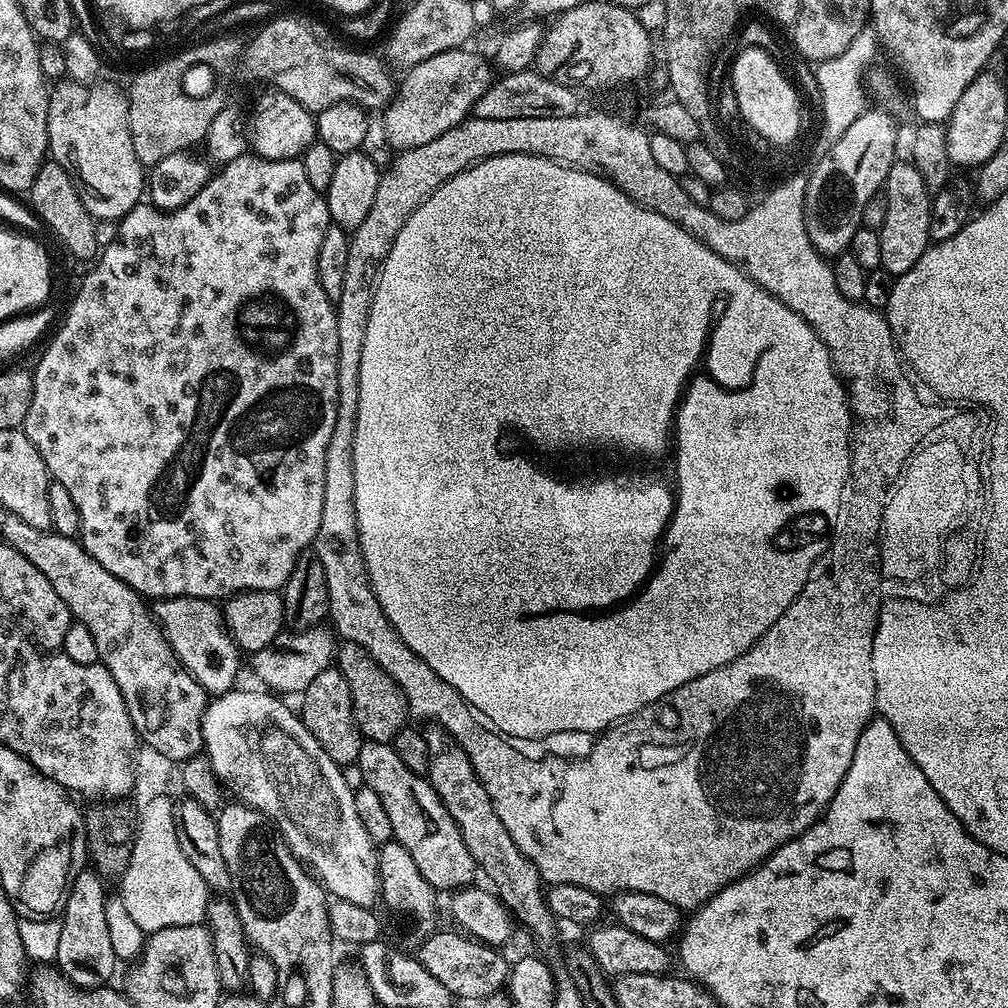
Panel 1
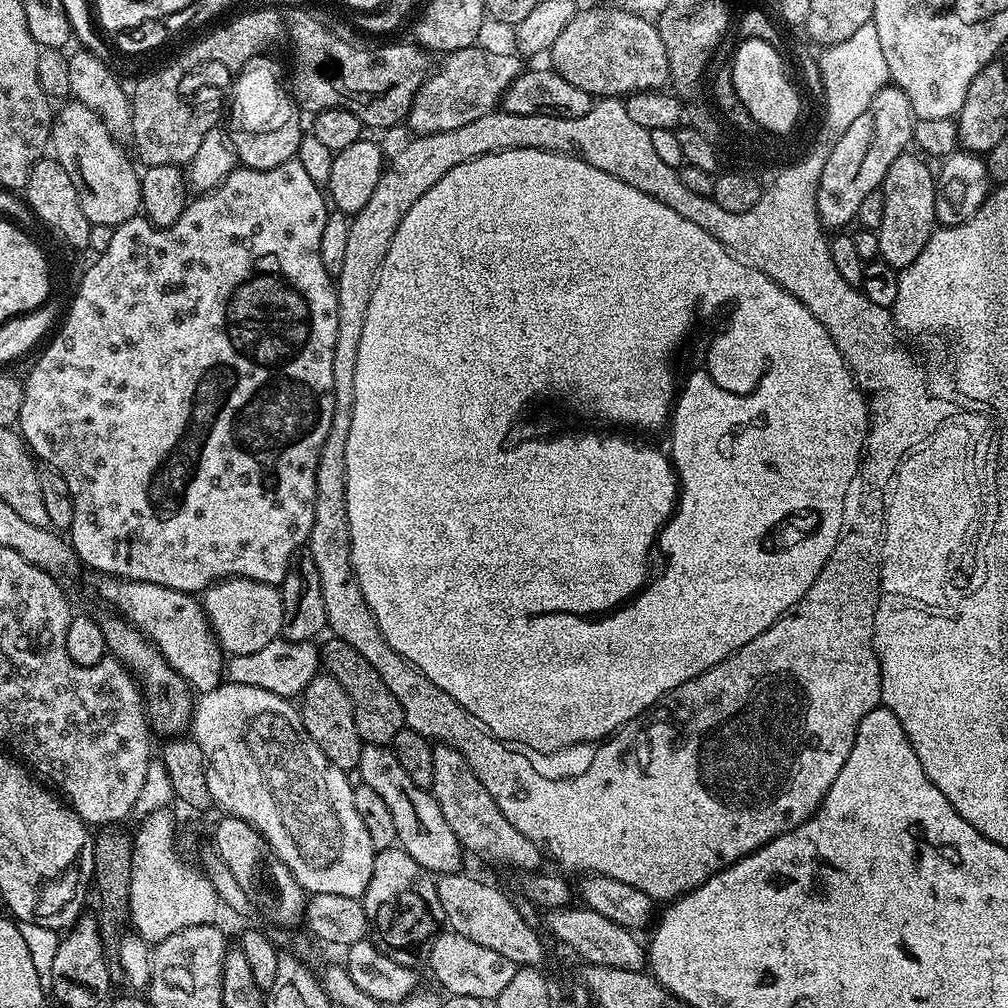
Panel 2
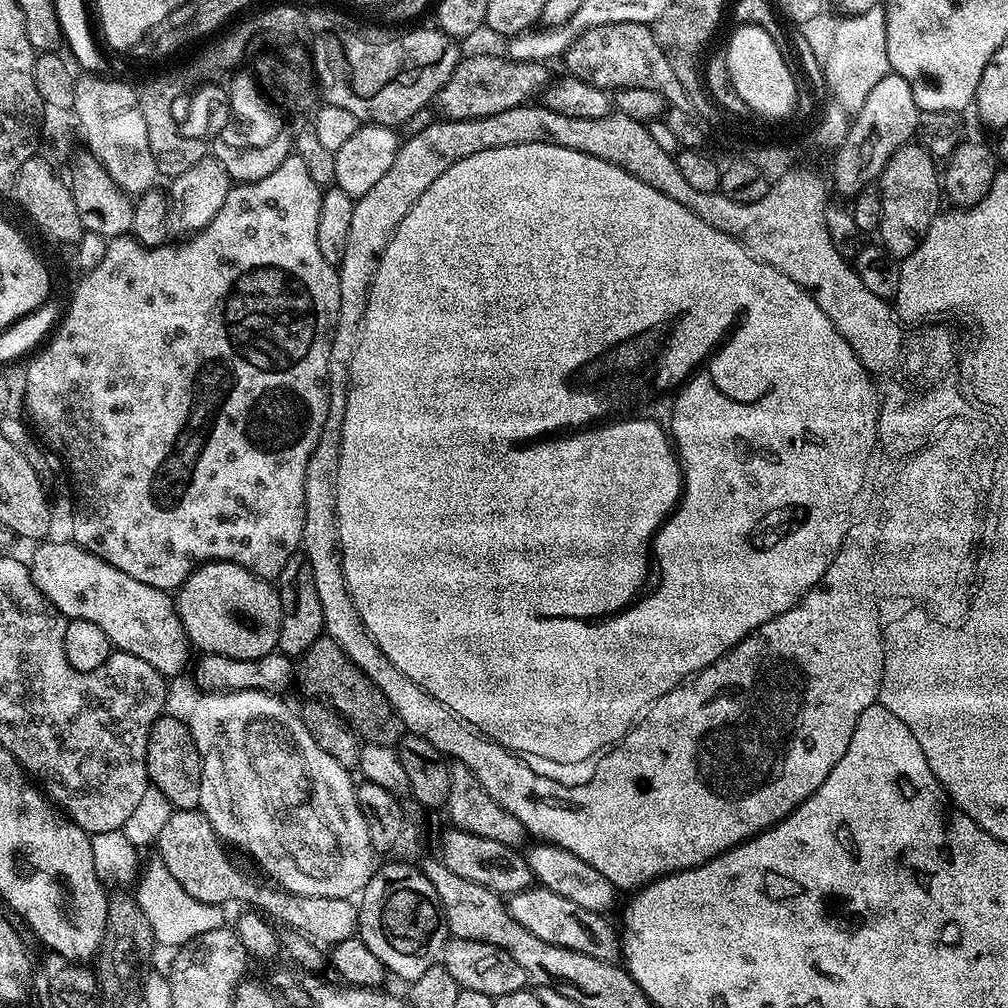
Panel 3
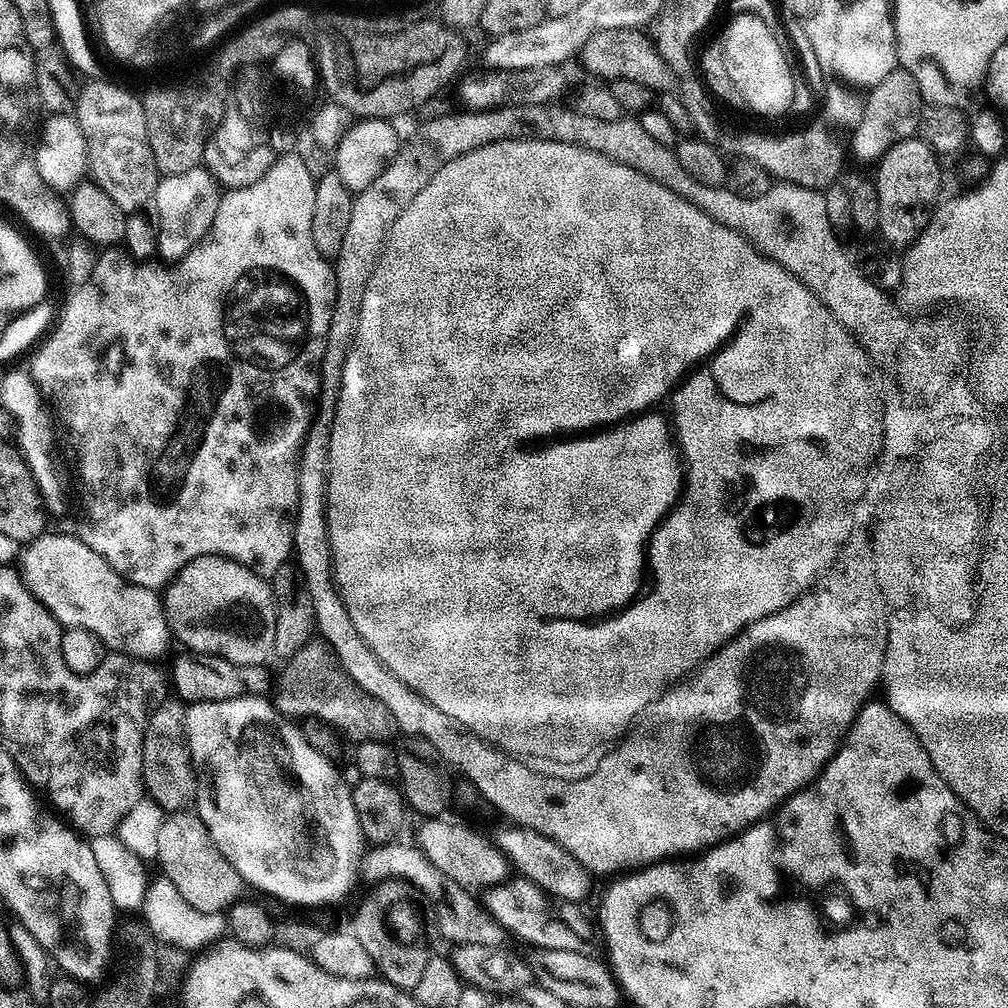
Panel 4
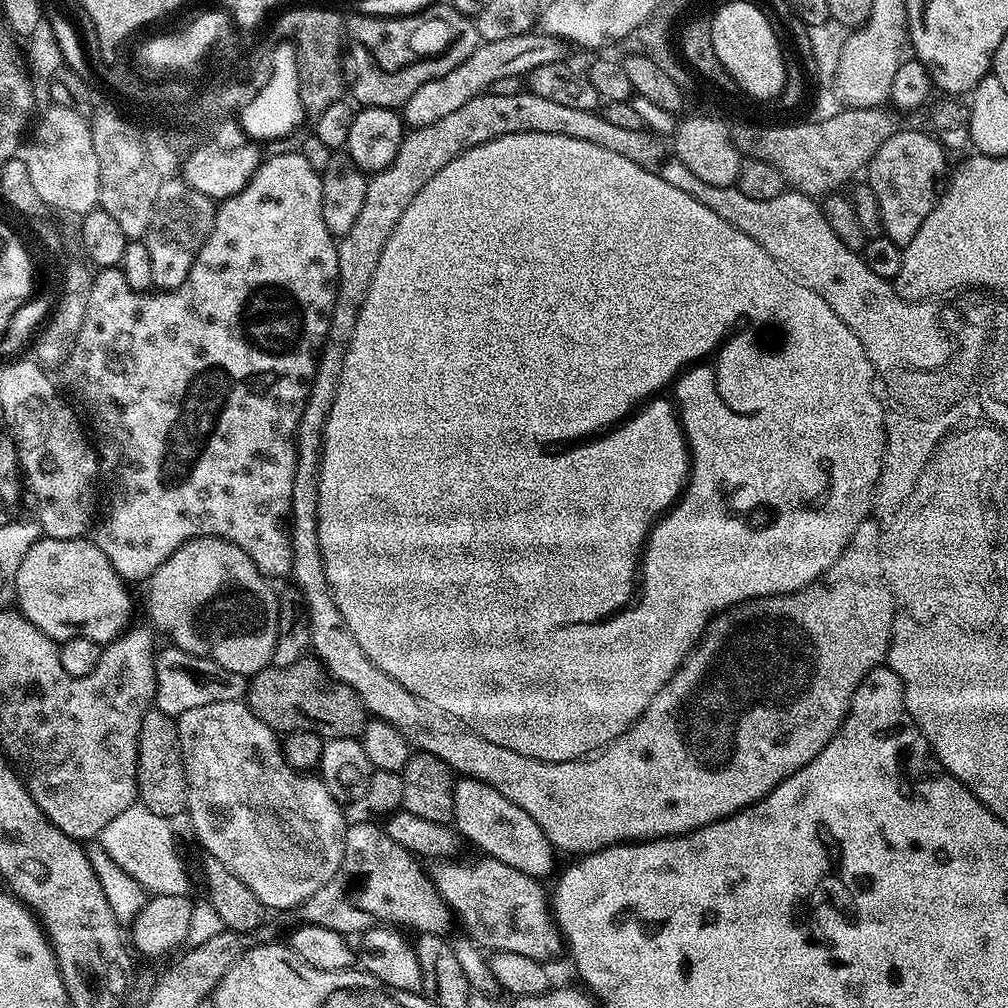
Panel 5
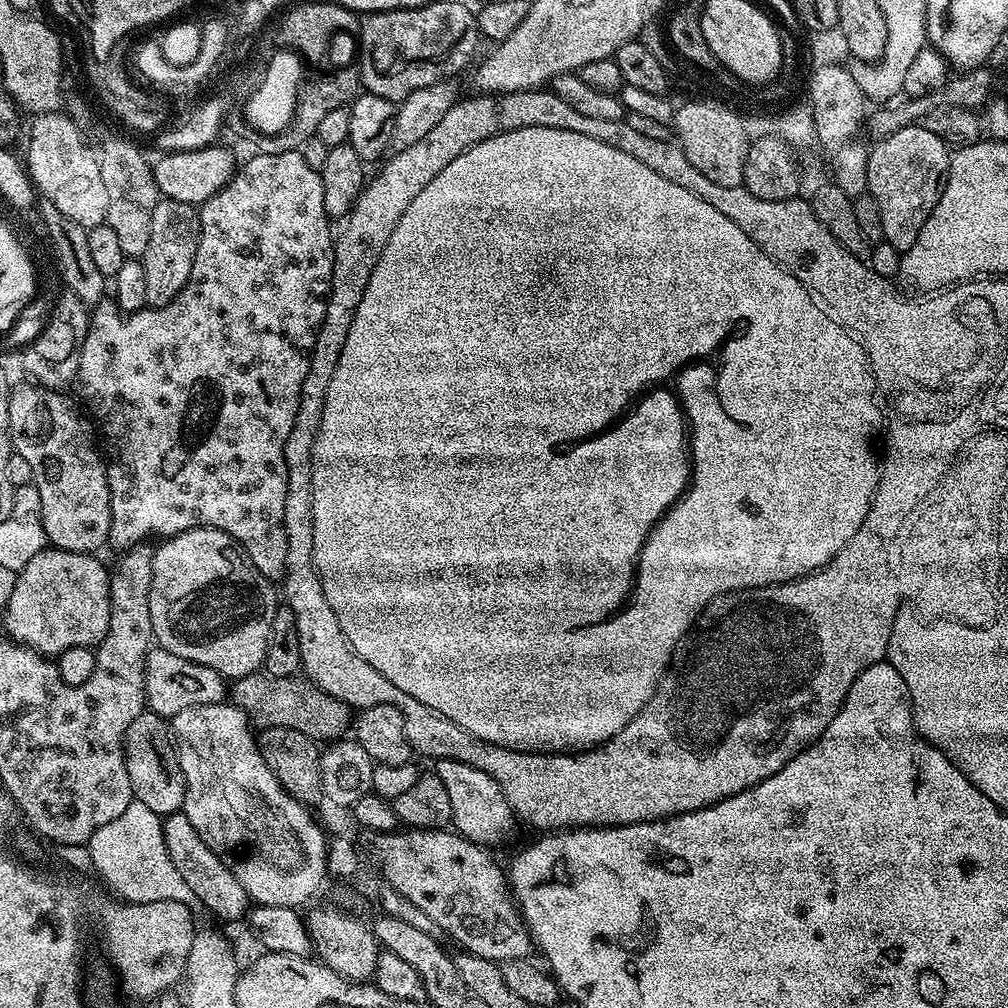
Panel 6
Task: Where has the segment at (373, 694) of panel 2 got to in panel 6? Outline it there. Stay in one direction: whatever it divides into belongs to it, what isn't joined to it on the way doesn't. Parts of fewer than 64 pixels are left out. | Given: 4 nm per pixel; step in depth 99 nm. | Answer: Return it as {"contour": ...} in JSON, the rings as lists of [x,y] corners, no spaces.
{"contour":[[[259,671],[249,676],[239,677],[231,685],[230,700],[248,715],[249,721],[257,729],[286,726],[290,730],[302,730],[302,734],[306,734],[311,740],[317,742],[340,740],[347,733],[344,732],[347,728],[349,731],[354,720],[353,713],[347,704],[333,699],[332,696],[328,696],[317,688],[311,680],[296,674],[288,677],[274,677]]]}

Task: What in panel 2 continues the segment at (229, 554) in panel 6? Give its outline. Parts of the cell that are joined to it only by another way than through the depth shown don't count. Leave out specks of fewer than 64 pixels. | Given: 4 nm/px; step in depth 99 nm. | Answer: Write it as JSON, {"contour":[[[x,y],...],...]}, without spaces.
{"contour":[[[233,576],[205,588],[202,605],[220,647],[228,656],[254,654],[280,636],[282,630],[282,598],[280,589],[274,584],[263,584]]]}

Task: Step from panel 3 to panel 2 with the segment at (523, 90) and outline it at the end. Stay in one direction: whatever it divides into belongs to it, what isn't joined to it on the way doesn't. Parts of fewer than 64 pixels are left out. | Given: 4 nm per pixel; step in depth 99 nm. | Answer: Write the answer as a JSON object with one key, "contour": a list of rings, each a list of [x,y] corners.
{"contour":[[[473,46],[463,48],[457,52],[447,53],[440,64],[440,69],[433,71],[425,80],[424,85],[418,90],[414,102],[410,106],[406,117],[406,124],[413,128],[416,136],[426,134],[438,134],[446,130],[458,130],[462,126],[467,126],[470,122],[482,118],[482,114],[490,114],[497,111],[498,105],[503,101],[506,90],[522,73],[521,57],[516,54],[507,56],[504,52],[491,52],[488,48]]]}

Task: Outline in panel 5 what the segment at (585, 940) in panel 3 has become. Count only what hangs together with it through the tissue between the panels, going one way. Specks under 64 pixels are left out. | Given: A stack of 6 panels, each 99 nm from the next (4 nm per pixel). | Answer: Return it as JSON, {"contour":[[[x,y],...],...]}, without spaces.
{"contour":[[[479,858],[473,864],[444,862],[434,872],[436,888],[452,909],[455,919],[487,950],[526,954],[541,962],[549,962],[566,944],[556,927],[550,907],[550,896],[539,879],[514,870],[491,858]]]}

